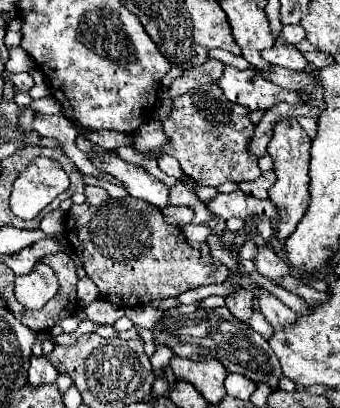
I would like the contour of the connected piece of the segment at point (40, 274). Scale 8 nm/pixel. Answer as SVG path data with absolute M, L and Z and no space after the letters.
M40 260L30 274L18 276L18 300L30 308L42 308L56 294L56 290L56 274Z

